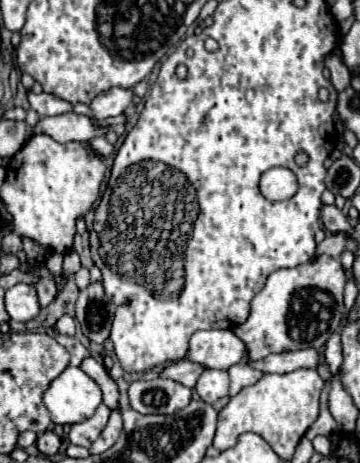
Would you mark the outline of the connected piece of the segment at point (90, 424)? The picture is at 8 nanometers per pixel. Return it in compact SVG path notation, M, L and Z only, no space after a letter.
M99 405L93 417L89 417L89 419L83 421L83 423L75 423L75 425L71 425L69 441L71 441L73 445L91 447L91 443L101 435L103 427L107 425L109 413L111 413L111 409L109 409L107 405Z

